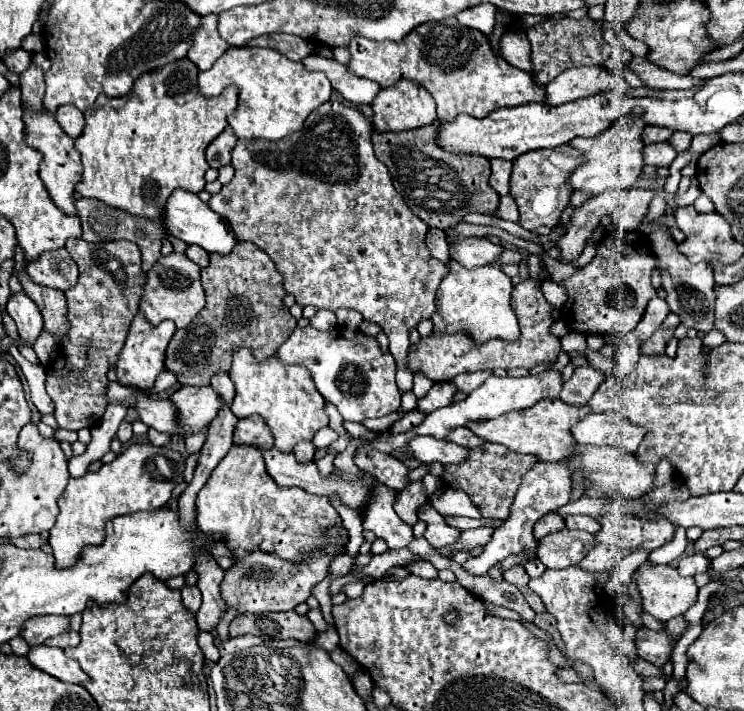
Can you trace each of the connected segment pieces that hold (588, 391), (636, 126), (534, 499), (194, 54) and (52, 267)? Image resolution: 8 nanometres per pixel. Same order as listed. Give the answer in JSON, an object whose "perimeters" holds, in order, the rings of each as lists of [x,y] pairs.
{"perimeters":[[[[580,366],[574,370],[572,378],[562,384],[558,398],[572,406],[584,406],[604,380],[606,380],[604,372],[594,370],[592,366]]],[[[636,108],[632,116],[618,118],[610,128],[606,128],[606,132],[594,138],[574,138],[570,146],[586,154],[586,162],[578,166],[574,174],[570,176],[568,184],[572,186],[572,190],[584,190],[584,192],[590,192],[592,196],[598,196],[600,192],[610,190],[610,188],[616,188],[616,190],[632,188],[632,184],[636,182],[636,178],[640,176],[644,168],[644,160],[642,160],[644,128],[646,128],[646,122],[642,120],[642,110]]],[[[536,462],[530,468],[530,472],[526,472],[524,478],[522,478],[522,484],[520,484],[520,490],[516,494],[516,500],[510,506],[508,520],[494,532],[494,536],[492,536],[490,544],[486,544],[484,552],[478,558],[470,558],[464,564],[464,568],[470,574],[478,574],[480,576],[480,574],[486,574],[490,566],[502,562],[502,556],[526,552],[526,554],[530,554],[530,558],[536,558],[534,556],[536,540],[532,536],[534,522],[538,518],[542,518],[544,514],[554,512],[560,506],[568,504],[570,502],[570,496],[572,496],[572,488],[574,488],[574,478],[572,478],[572,472],[566,468],[564,462]]],[[[210,14],[202,18],[202,28],[194,36],[194,44],[188,52],[188,58],[200,68],[208,70],[216,58],[220,58],[230,44],[218,34],[218,14]]],[[[66,248],[54,250],[54,252],[42,252],[38,260],[32,260],[28,264],[28,274],[36,284],[66,290],[76,284],[78,280],[78,268]]]]}

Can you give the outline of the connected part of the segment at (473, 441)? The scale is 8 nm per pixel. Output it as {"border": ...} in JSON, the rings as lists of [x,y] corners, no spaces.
{"border":[[[458,428],[458,432],[450,432],[450,438],[446,438],[450,442],[456,442],[460,446],[466,446],[466,448],[476,448],[480,444],[484,444],[482,438],[478,438],[472,430],[468,428]]]}

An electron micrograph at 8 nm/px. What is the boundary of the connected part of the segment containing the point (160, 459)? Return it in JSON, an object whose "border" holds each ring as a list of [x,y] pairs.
{"border":[[[132,444],[126,446],[112,462],[102,464],[96,472],[86,472],[80,478],[70,478],[58,498],[58,520],[50,530],[50,546],[56,558],[56,568],[70,568],[78,562],[84,546],[98,546],[104,542],[104,526],[110,518],[132,514],[138,510],[162,508],[172,490],[184,480],[184,458],[178,450],[168,446]]]}

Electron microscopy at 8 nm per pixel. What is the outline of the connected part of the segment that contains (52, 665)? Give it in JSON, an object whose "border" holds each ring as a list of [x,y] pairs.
{"border":[[[46,644],[32,646],[28,652],[28,660],[42,672],[58,678],[60,682],[70,684],[84,684],[88,682],[88,676],[82,672],[80,664],[76,660],[70,660],[64,650],[52,648]]]}

